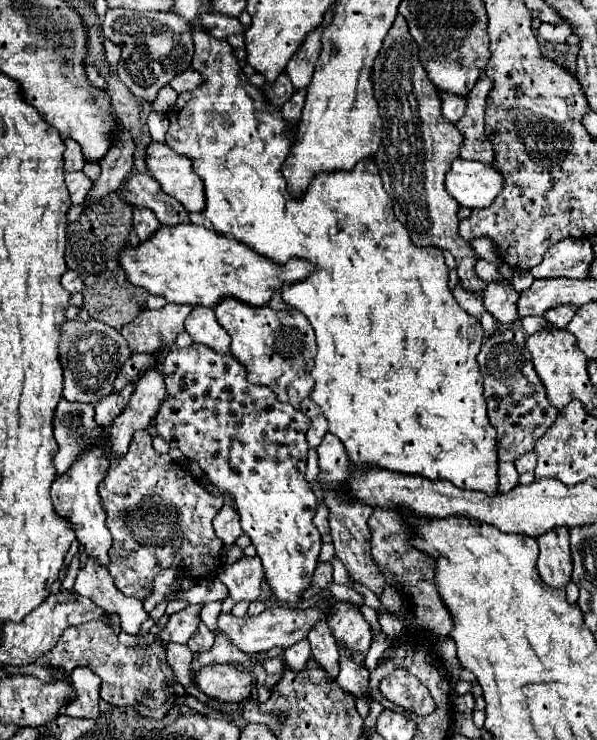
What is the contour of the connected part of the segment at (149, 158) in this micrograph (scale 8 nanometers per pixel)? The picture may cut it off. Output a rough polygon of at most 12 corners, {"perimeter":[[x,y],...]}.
{"perimeter":[[151,142],[145,164],[187,212],[205,208],[189,158]]}

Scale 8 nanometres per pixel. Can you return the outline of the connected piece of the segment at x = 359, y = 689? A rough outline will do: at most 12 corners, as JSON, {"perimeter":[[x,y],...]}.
{"perimeter":[[338,646],[337,684],[351,692],[357,712],[367,718],[371,706],[369,670],[355,664]]}

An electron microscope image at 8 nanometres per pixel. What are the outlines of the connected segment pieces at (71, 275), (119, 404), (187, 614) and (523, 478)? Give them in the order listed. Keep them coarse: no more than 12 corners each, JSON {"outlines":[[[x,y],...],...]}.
{"outlines":[[[67,270],[61,284],[69,294],[85,290],[77,272]],[[133,384],[95,406],[99,426],[109,426],[133,394]],[[187,606],[173,616],[161,640],[187,644],[199,624],[201,606]],[[527,452],[515,462],[519,484],[533,478],[537,454]]]}

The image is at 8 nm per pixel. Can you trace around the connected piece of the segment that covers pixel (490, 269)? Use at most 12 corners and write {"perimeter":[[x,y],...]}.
{"perimeter":[[477,260],[475,272],[481,280],[503,280],[497,266]]}

